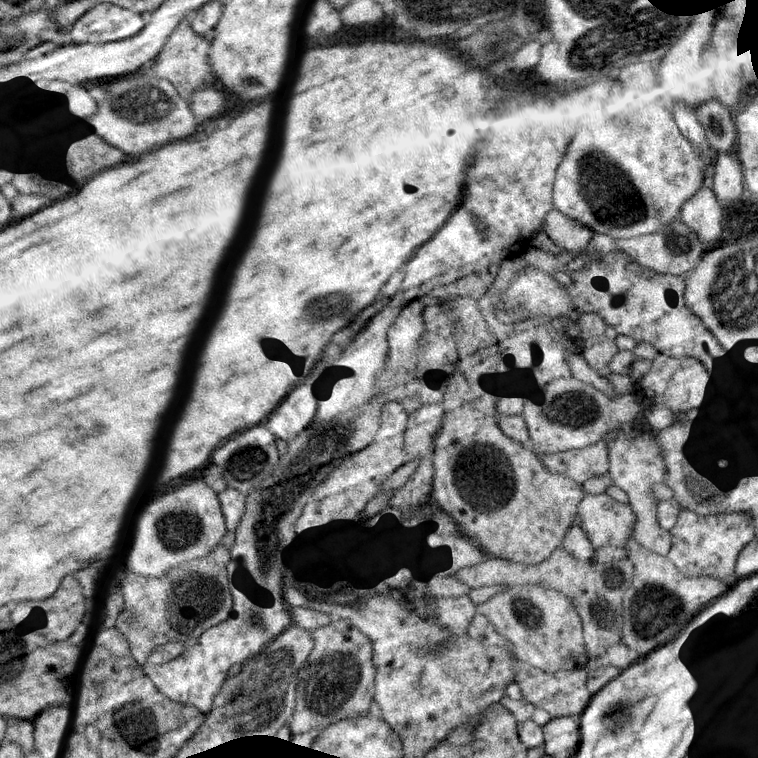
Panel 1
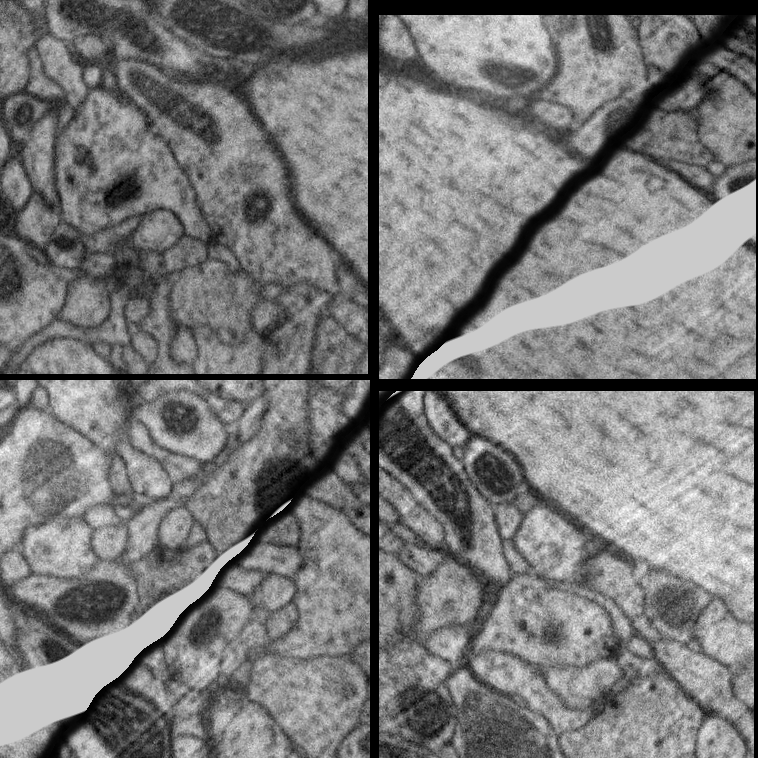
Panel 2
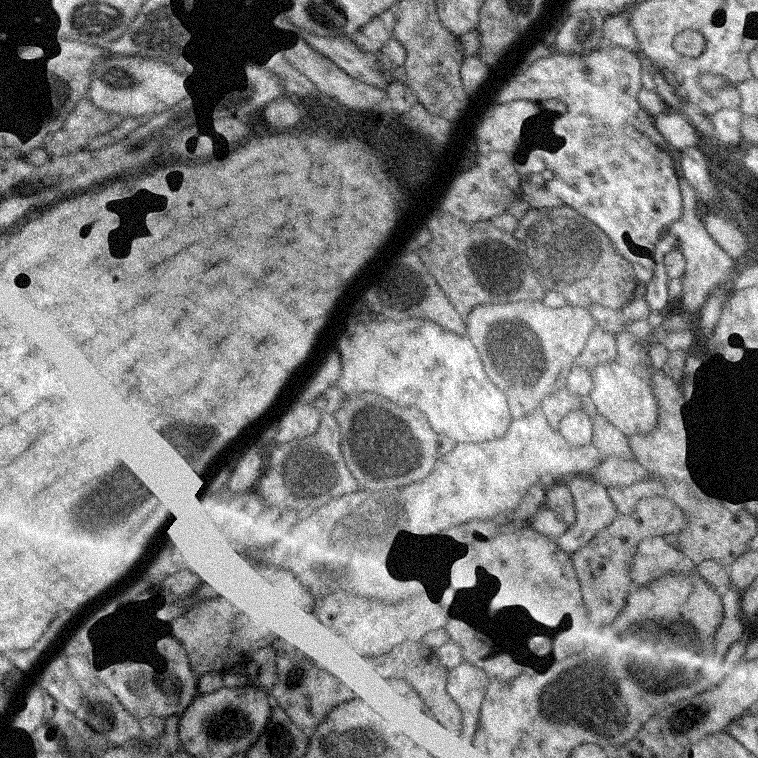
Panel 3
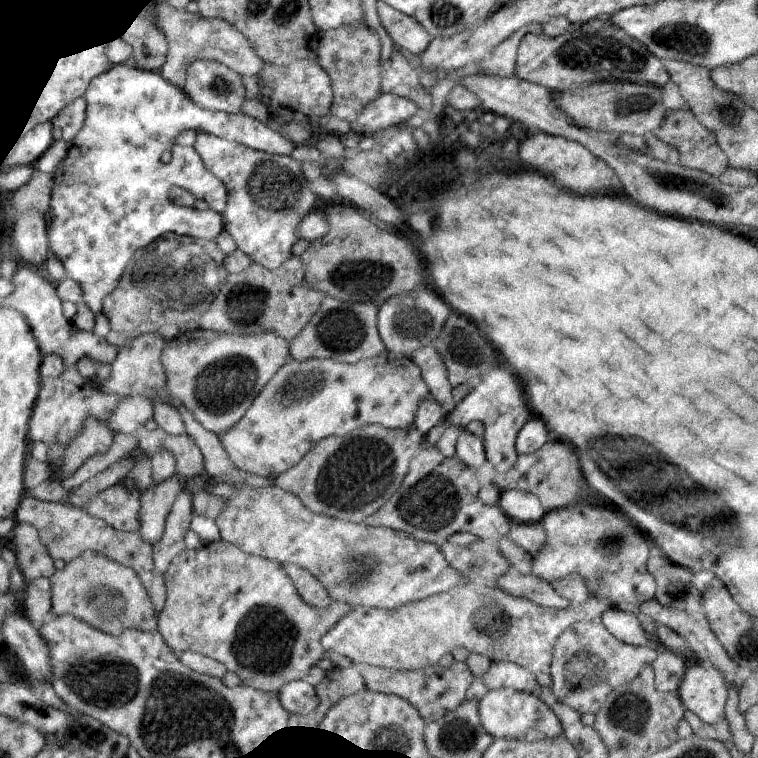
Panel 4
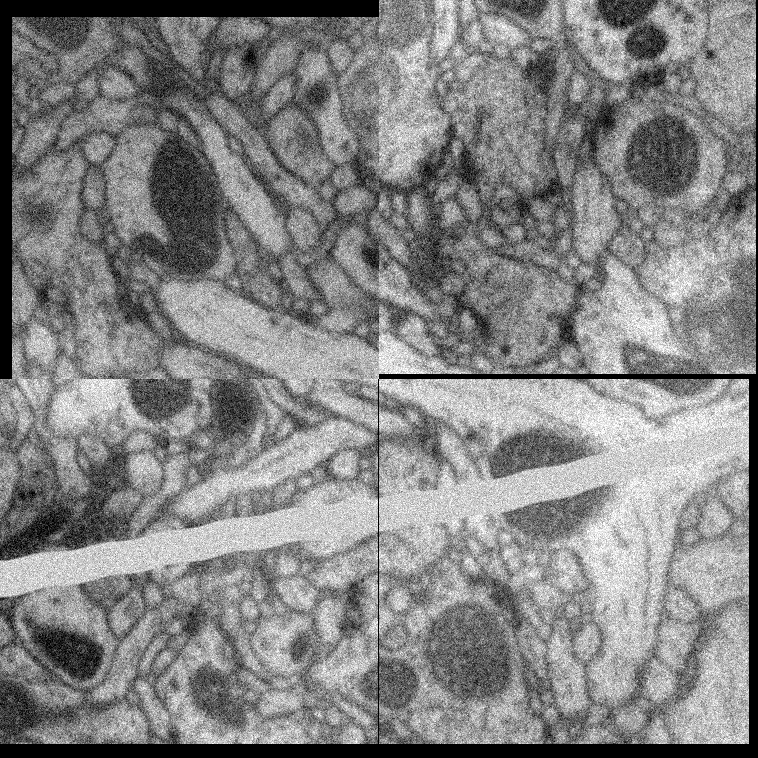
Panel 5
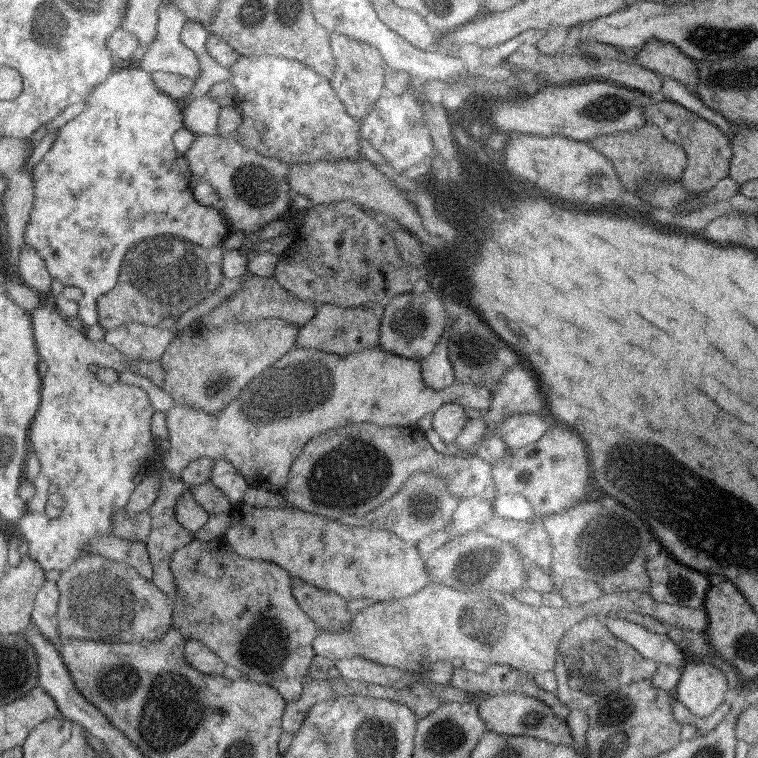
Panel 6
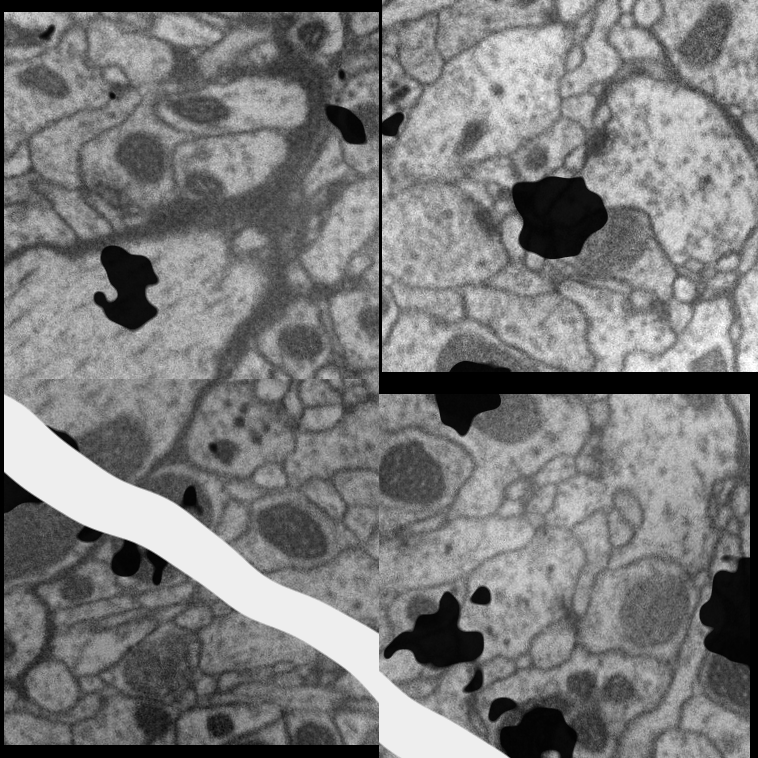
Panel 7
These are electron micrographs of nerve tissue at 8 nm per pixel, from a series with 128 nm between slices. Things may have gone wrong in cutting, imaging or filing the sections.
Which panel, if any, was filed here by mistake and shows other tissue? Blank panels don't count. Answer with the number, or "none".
5

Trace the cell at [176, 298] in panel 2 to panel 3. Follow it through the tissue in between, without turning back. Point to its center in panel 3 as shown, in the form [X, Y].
[479, 262]

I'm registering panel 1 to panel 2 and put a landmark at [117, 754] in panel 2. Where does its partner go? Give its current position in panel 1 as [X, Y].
[634, 742]

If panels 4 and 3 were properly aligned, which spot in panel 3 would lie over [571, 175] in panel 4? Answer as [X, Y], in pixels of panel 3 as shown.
[207, 160]

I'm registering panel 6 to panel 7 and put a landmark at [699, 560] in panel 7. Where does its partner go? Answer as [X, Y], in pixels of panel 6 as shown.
[62, 564]

